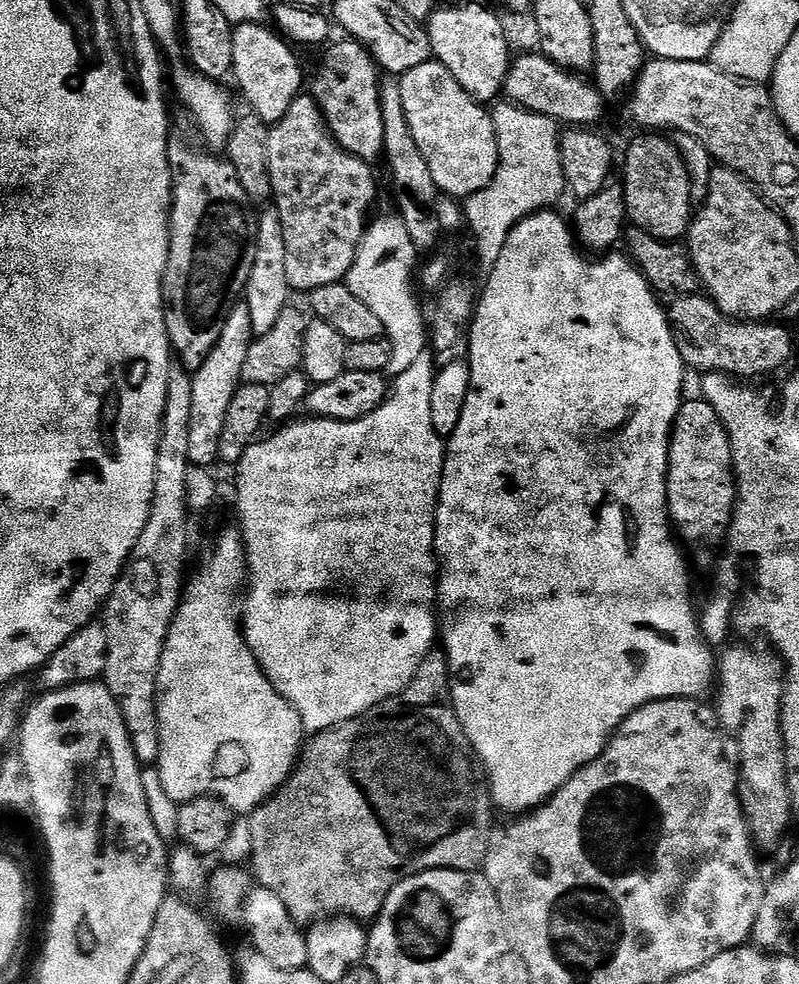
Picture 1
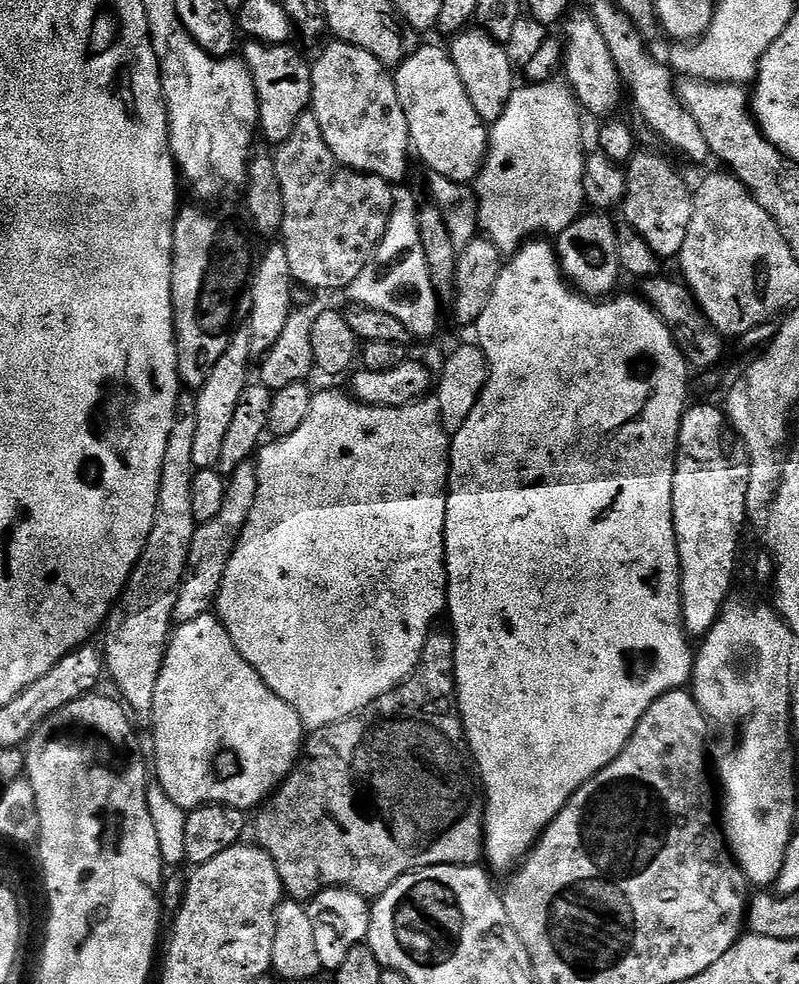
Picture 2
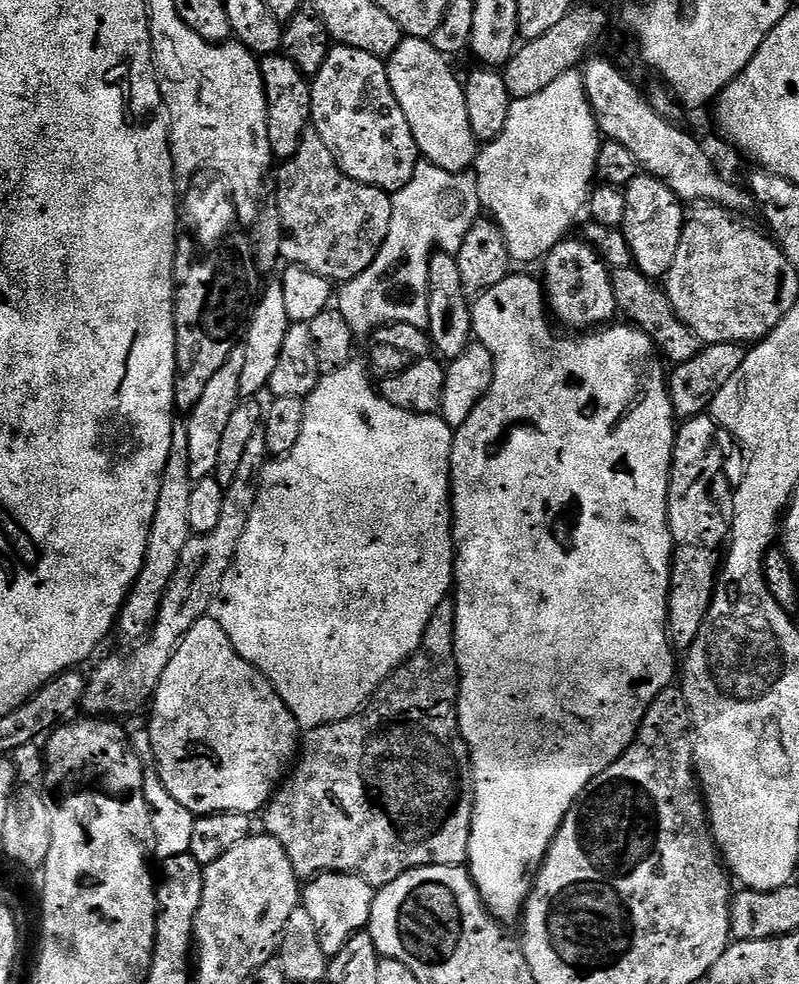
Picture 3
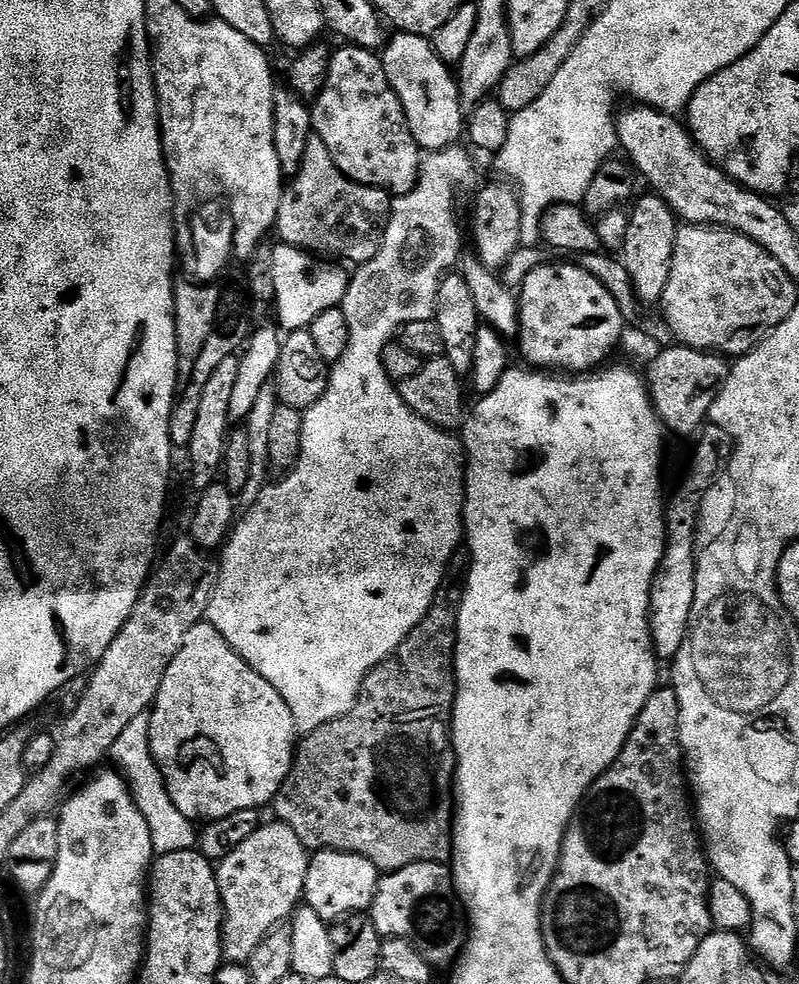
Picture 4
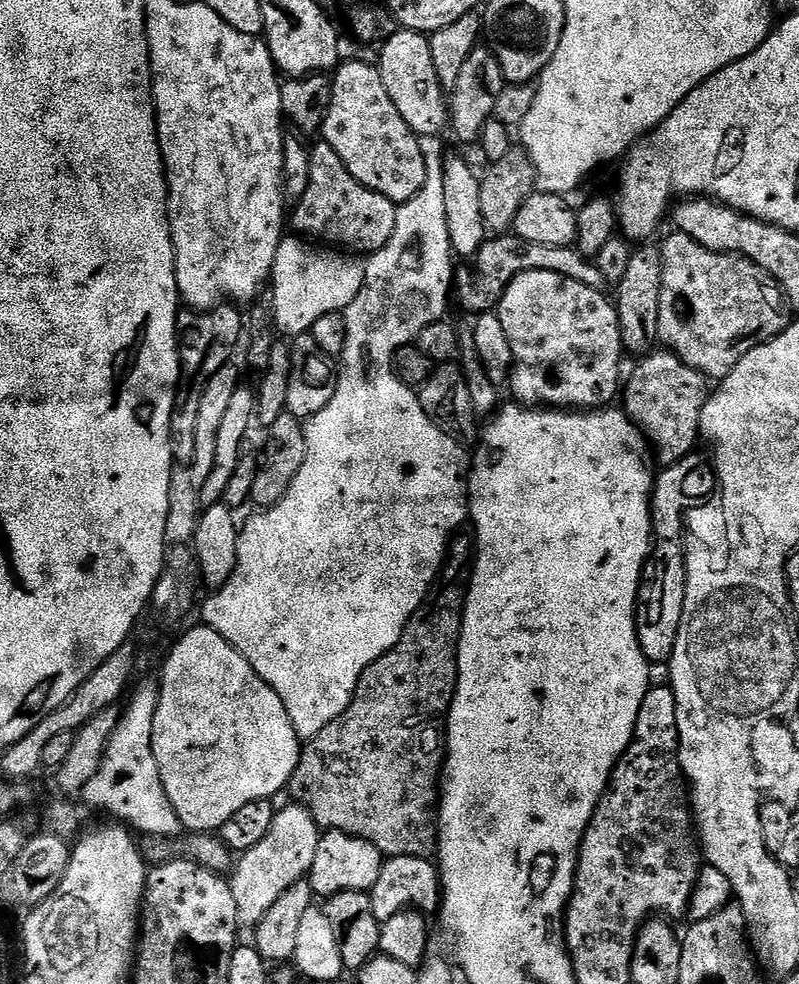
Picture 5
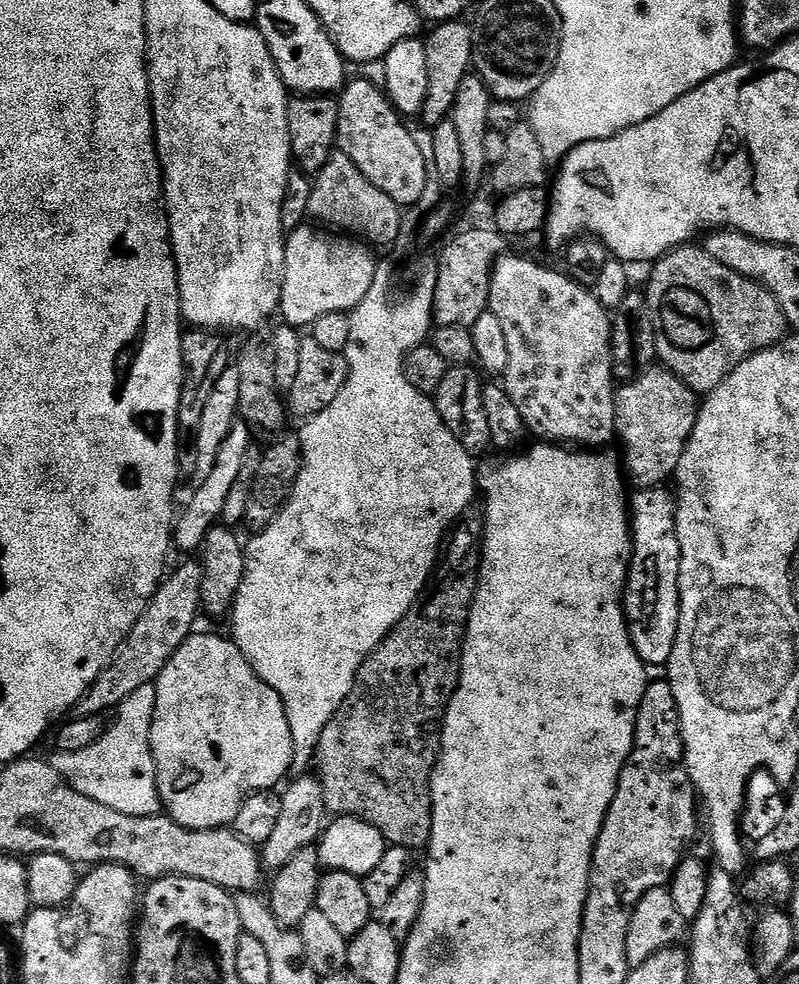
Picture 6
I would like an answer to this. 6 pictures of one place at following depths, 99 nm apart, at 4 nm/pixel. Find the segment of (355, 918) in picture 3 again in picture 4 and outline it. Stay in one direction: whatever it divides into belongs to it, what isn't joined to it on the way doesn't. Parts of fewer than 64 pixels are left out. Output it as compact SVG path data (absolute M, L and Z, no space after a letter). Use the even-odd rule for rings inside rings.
M325 848L317 851L308 861L302 900L310 910L314 910L314 914L318 914L318 918L326 922L339 922L371 909L381 879L382 874L374 862L353 852Z

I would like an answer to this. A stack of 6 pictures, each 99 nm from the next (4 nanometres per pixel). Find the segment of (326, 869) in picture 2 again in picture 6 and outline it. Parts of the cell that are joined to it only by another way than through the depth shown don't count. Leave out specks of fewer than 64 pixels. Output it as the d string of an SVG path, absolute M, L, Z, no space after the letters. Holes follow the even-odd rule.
M476 506L469 508L467 512L463 513L462 518L457 519L456 523L448 529L438 563L432 576L428 579L428 584L420 591L420 596L414 602L414 606L410 606L410 610L402 618L402 622L394 625L388 637L371 652L366 658L366 662L362 662L346 702L342 702L342 706L338 706L334 718L330 718L330 722L326 722L326 730L322 730L322 738L318 738L314 757L314 772L322 786L325 809L333 817L357 816L370 822L370 826L374 826L374 830L378 830L378 834L382 834L382 838L387 840L389 845L398 848L424 850L427 849L430 842L430 834L432 833L432 772L436 769L436 758L440 755L440 733L444 713L448 711L452 695L456 693L456 687L460 681L460 653L464 651L464 631L468 629L468 615L472 609L472 599L476 596L476 587L480 584L481 532L482 512Z

